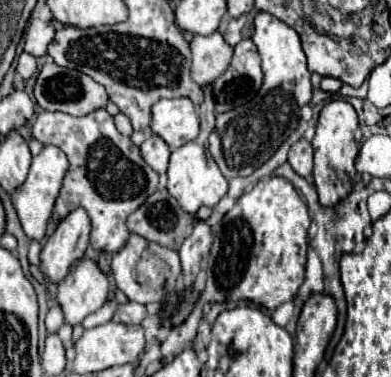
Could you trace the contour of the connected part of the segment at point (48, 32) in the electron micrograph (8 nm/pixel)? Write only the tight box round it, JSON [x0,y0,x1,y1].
[25,20,55,58]

